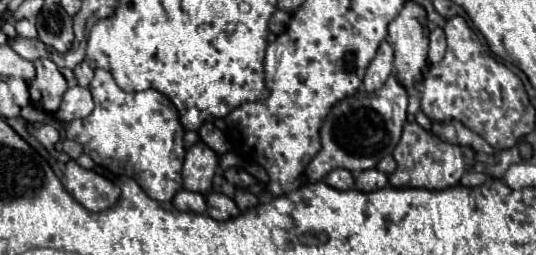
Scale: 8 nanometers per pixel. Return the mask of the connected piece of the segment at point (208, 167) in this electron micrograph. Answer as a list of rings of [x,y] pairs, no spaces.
[[[197,142],[195,146],[191,146],[186,151],[185,164],[181,172],[185,190],[207,194],[211,190],[211,180],[219,166],[217,160],[219,160],[217,154],[203,142]]]

